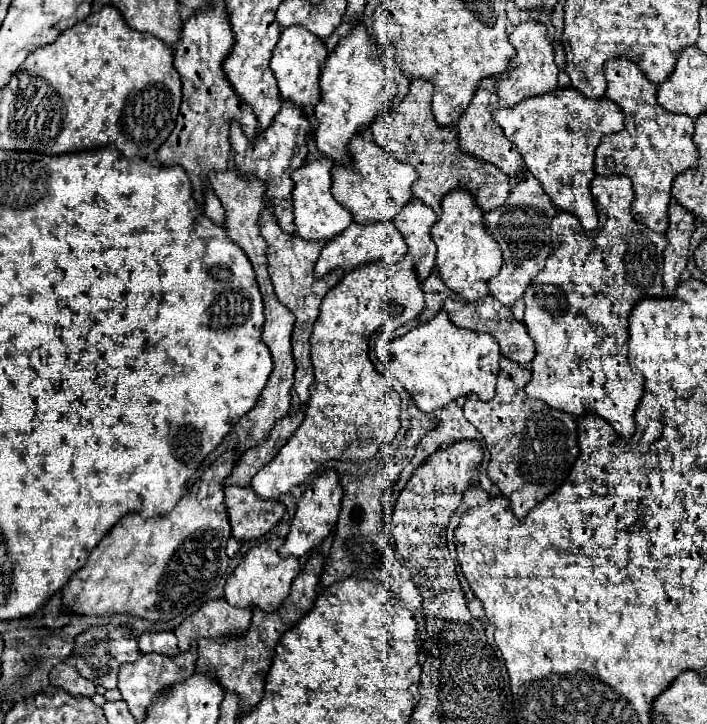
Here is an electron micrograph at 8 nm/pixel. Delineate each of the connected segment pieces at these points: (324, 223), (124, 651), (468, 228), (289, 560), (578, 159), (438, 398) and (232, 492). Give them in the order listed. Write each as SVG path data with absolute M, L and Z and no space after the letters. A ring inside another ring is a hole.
M318 159L312 163L302 165L292 173L294 189L292 189L292 213L294 213L294 225L298 229L298 235L306 241L330 241L336 235L340 235L350 223L352 213L344 209L330 193L332 187L331 169L334 162L331 159Z
M92 627L86 633L82 633L80 637L76 637L76 649L74 649L74 657L76 657L76 669L78 673L92 681L96 687L104 687L104 689L116 689L116 675L122 663L134 663L140 659L140 651L138 651L138 641L130 635L128 629L120 629L120 627Z
M456 189L442 199L442 215L432 227L432 241L438 247L436 269L444 285L464 301L476 301L488 295L488 277L494 277L502 267L502 253L496 241L488 237L482 225L484 213L466 189Z
M280 537L268 539L244 555L242 563L234 571L232 579L228 579L226 589L224 589L226 601L230 605L242 607L242 609L258 607L266 613L274 613L276 609L280 609L282 601L290 595L290 585L292 585L294 577L300 573L300 563L296 557L280 557L280 553L278 553L280 545L282 545Z
M566 87L546 93L544 97L532 97L528 101L522 101L512 109L496 111L494 121L502 127L504 135L520 149L528 171L540 181L552 203L560 211L576 215L586 231L594 231L598 227L598 213L590 193L590 181L594 179L594 151L600 143L600 137L620 133L624 129L622 109L616 107L616 103L608 103L604 99L586 99L582 93L576 93L576 89Z
M440 311L432 321L390 341L390 355L384 363L384 371L404 385L422 413L432 413L472 393L478 395L480 401L490 401L494 397L498 361L500 349L494 337L456 329L456 325L448 321L448 313Z
M226 487L224 493L232 537L238 541L260 539L270 533L284 515L280 501L260 501L252 489Z

